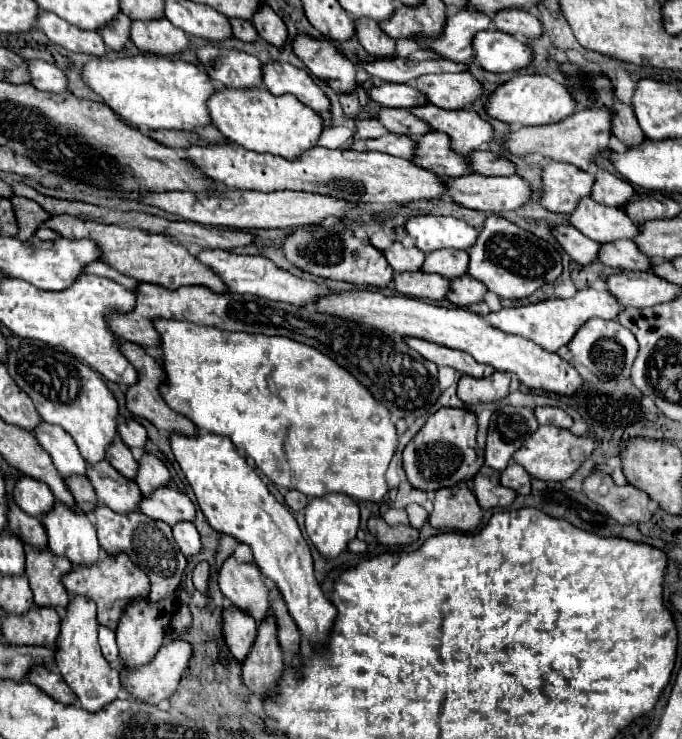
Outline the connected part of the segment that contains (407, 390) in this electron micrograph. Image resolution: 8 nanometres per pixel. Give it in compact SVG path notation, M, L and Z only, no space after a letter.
M139 282L135 308L125 314L113 310L107 316L107 326L117 338L137 342L139 346L157 346L159 336L153 328L153 318L189 320L193 324L215 326L229 332L287 336L291 340L309 344L333 358L339 366L347 368L383 406L387 406L393 418L423 416L441 394L437 366L419 356L419 352L409 348L399 336L387 336L379 330L371 330L337 316L319 314L295 304L273 302L249 294L215 294L205 286L181 286L177 290L169 290L159 284Z

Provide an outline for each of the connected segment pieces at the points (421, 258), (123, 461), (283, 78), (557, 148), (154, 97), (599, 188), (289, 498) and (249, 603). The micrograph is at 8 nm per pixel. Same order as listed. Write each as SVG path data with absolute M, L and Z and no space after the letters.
M393 242L391 248L383 252L395 272L417 272L425 262L425 254L419 248L403 248L401 242Z
M117 436L115 442L109 446L107 452L107 460L111 462L111 466L121 472L125 478L135 480L137 478L137 470L139 470L139 462L133 458L131 450L125 446L125 442Z
M269 62L263 66L263 84L275 96L293 94L297 100L301 100L303 104L307 104L319 114L331 112L329 98L311 80L307 70L301 70L283 62Z
M589 108L589 110L577 110L573 116L547 126L529 126L519 128L511 132L511 136L505 138L505 146L515 156L525 156L533 152L541 152L543 156L549 156L557 162L569 162L575 164L581 170L587 170L595 164L595 158L609 148L611 138L611 122L613 112L609 108Z
M133 56L133 58L119 58L119 60L107 60L107 58L93 58L83 68L83 80L105 100L105 104L123 116L129 124L137 128L147 130L185 130L193 132L203 126L211 126L211 116L207 108L207 100L215 92L213 80L207 72L197 68L195 64L189 64L181 58L163 58L163 56Z
M597 170L597 180L591 192L591 198L605 206L621 208L635 196L635 190L629 182L613 176L607 170Z
M289 490L287 494L285 494L285 504L291 508L291 510L303 510L305 508L305 504L307 504L307 496L305 494L301 494L301 492L297 492L297 490Z
M233 556L219 570L219 588L241 612L263 622L269 612L269 588L255 564L239 564Z

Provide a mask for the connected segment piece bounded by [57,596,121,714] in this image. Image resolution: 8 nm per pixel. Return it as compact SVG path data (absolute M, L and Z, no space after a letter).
M73 598L67 606L67 616L61 622L61 634L59 634L59 648L61 652L57 652L57 668L61 672L61 676L65 678L67 686L77 694L81 708L85 708L87 712L95 714L99 710L103 710L111 700L117 698L119 690L121 690L121 680L119 680L119 670L115 670L103 656L101 656L101 648L97 642L97 620L95 620L95 604L93 600L87 598Z

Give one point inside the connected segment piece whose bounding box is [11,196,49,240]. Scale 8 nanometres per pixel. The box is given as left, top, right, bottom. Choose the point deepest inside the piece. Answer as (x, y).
(29, 214)

